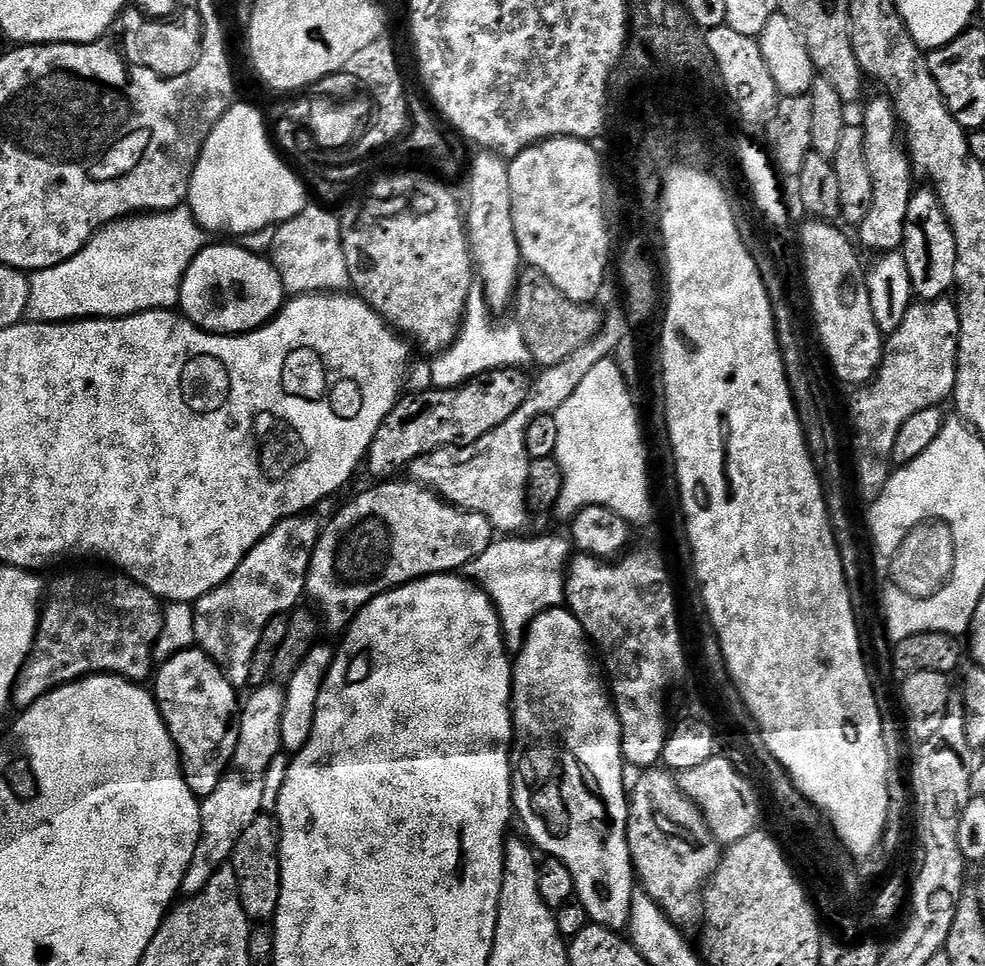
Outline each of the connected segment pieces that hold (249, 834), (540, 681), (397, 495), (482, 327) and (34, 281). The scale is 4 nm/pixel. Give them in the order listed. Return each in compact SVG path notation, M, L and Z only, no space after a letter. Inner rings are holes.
M275 815L256 816L254 822L250 822L246 830L242 830L242 838L238 838L232 851L230 867L238 878L238 894L242 902L242 910L246 910L249 921L271 921L278 910L278 898L280 897L280 824L276 821Z
M567 607L546 610L529 626L512 666L512 802L515 815L528 831L527 839L541 853L558 858L570 870L576 883L576 896L586 906L589 921L603 928L624 930L628 926L634 891L634 869L628 845L630 792L623 786L626 761L620 720L601 665L598 660L596 665L592 652L594 648L582 622Z
M392 478L387 482L380 482L377 488L368 488L365 492L360 492L329 524L323 525L320 537L316 543L316 549L312 555L312 564L308 568L308 578L306 581L307 599L312 599L320 607L318 611L318 620L328 632L343 633L348 625L356 619L360 610L372 601L375 596L380 596L383 592L389 592L391 588L401 588L403 584L408 584L412 580L421 580L424 576L438 576L441 574L456 574L463 570L482 550L486 550L492 545L494 539L494 529L492 523L482 514L477 512L468 512L465 508L456 508L449 504L447 500L436 495L430 488L423 488L422 485L413 482L408 478Z
M474 284L472 286L469 294L468 294L467 306L464 308L463 322L460 324L460 332L456 336L455 342L451 345L451 347L449 347L447 349L447 351L439 353L433 359L433 360L435 360L433 362L433 364L429 365L428 371L431 374L431 382L432 382L433 387L435 387L435 388L456 388L458 385L465 384L466 381L472 380L474 377L481 376L483 373L492 372L494 369L498 369L498 368L515 368L517 370L520 370L520 369L526 368L526 365L528 365L528 364L531 365L533 363L532 355L530 354L529 347L526 346L525 339L522 338L522 334L521 334L521 330L519 328L519 325L510 324L510 326L508 326L504 322L500 322L500 323L494 322L493 323L492 319L494 319L494 316L493 316L493 313L492 313L490 307L488 307L488 304L485 302L485 296L484 296L483 288L481 288L481 286L479 286L478 284Z
M187 206L171 208L169 212L149 212L147 214L133 214L107 224L99 232L88 239L88 245L78 254L74 254L68 260L64 260L53 268L44 268L40 272L31 273L30 276L30 300L28 302L27 315L36 322L71 322L74 320L87 320L89 318L119 318L133 316L139 312L155 312L157 310L172 310L180 303L180 287L184 281L186 270L194 262L194 258L206 247L206 233L194 218L192 209Z

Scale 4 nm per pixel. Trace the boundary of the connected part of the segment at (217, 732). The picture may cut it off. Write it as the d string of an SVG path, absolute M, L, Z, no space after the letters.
M196 646L163 661L155 673L155 680L156 705L160 708L160 717L164 719L172 741L176 743L186 786L190 786L197 798L214 794L232 764L232 755L240 733L237 689L232 687L216 661Z

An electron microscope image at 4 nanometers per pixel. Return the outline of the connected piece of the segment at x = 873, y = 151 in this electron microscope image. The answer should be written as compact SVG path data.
M879 94L864 108L862 127L866 138L866 162L870 166L870 178L874 182L872 205L866 218L858 225L859 243L875 254L897 251L904 243L904 223L906 210L910 206L910 198L914 194L912 180L914 169L902 139L902 125L896 115L896 105L892 97Z

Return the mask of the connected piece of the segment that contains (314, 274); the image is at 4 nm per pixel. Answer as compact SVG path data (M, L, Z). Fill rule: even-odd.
M305 206L298 215L276 228L270 259L282 278L285 293L293 297L313 292L344 292L352 283L346 266L340 220L324 208Z

